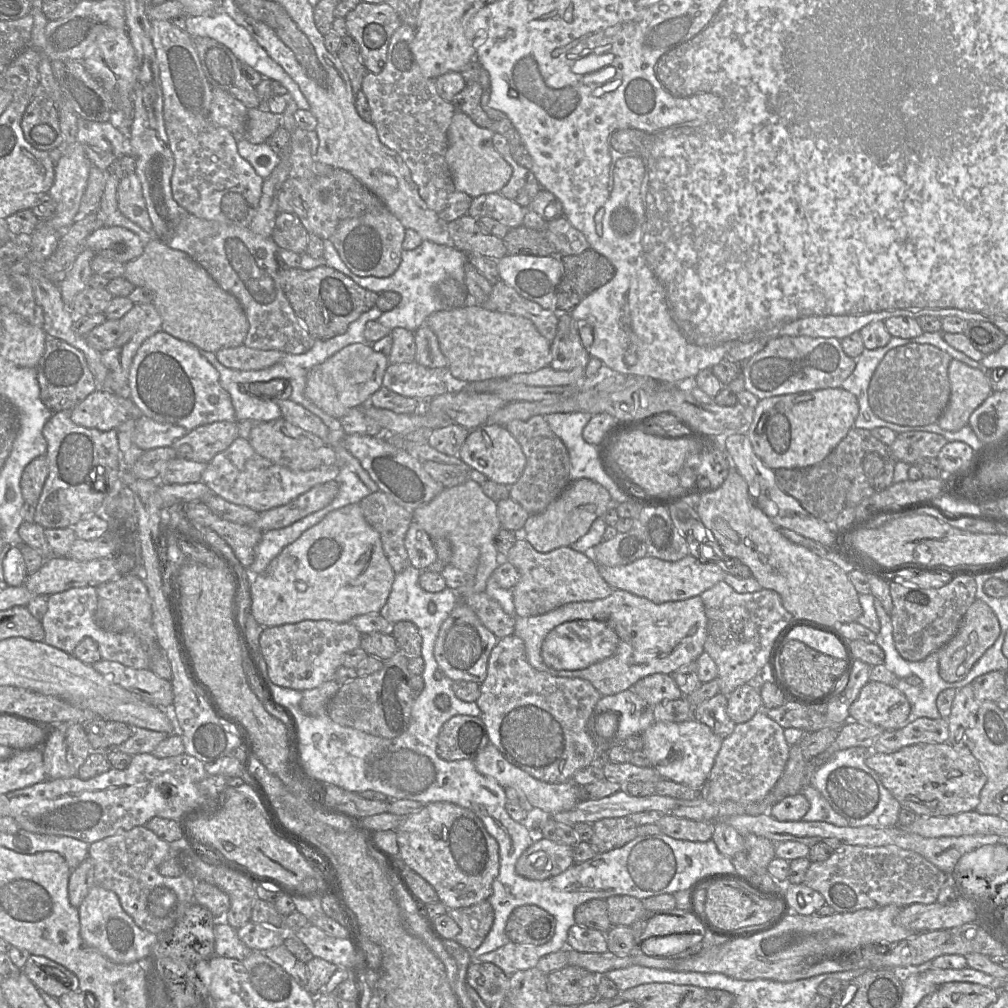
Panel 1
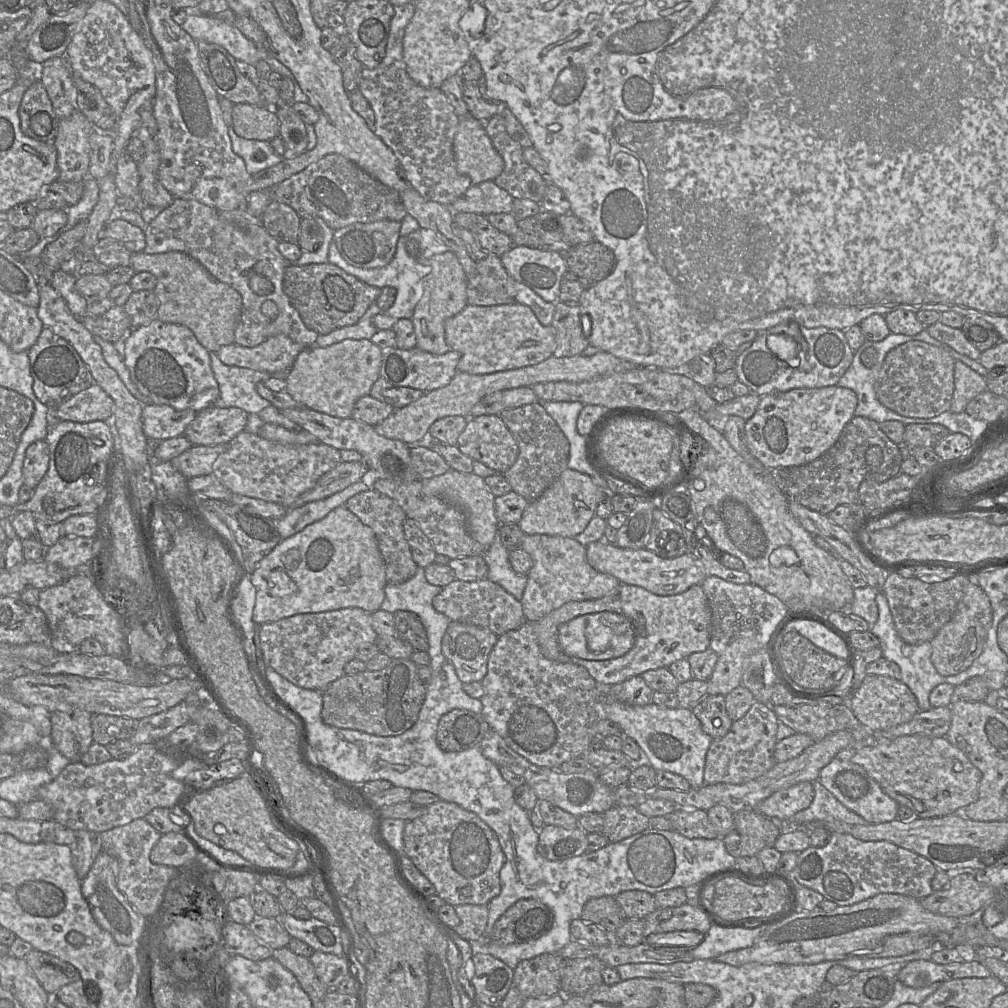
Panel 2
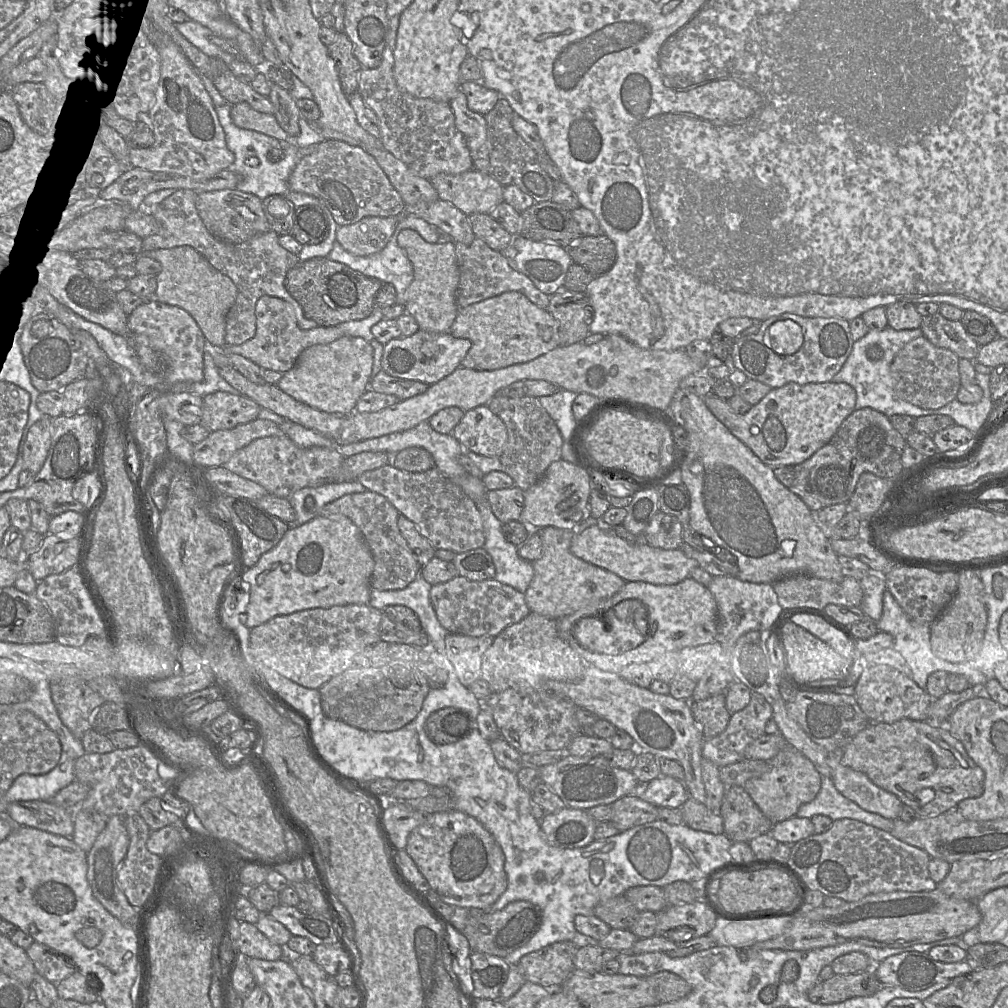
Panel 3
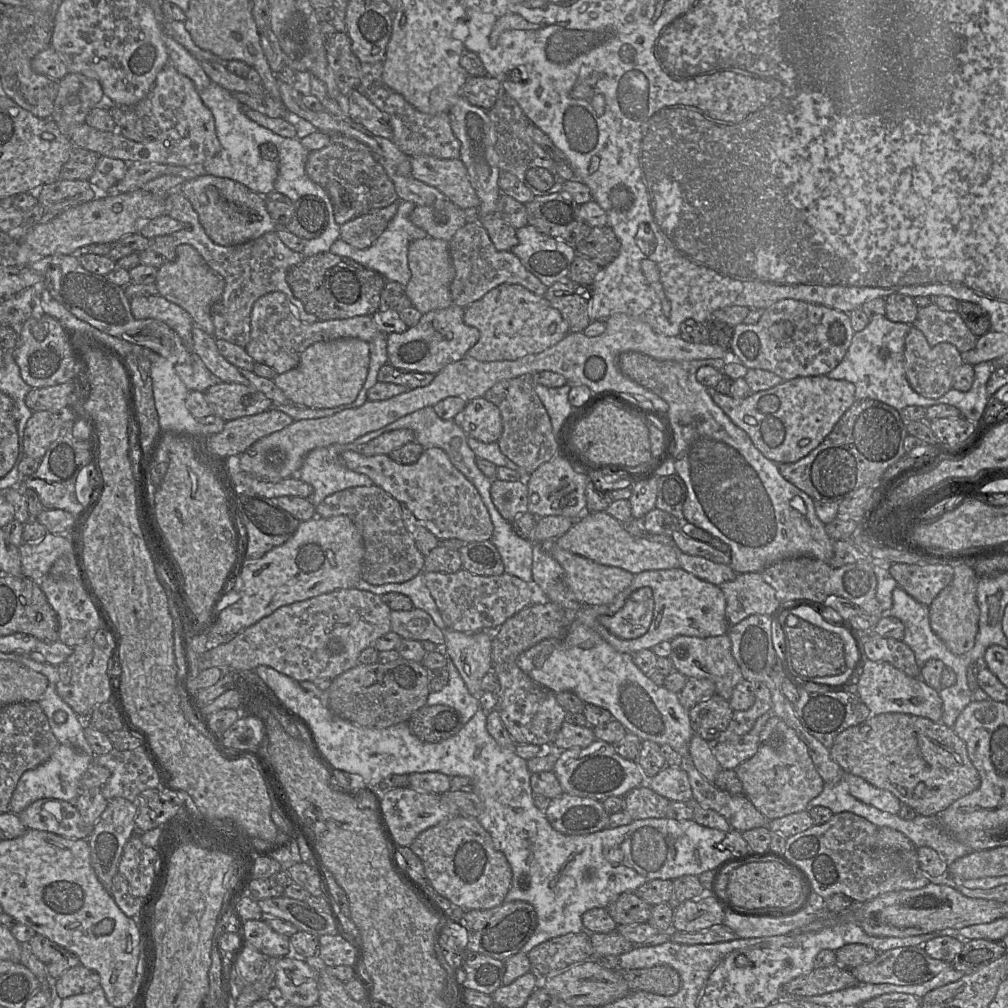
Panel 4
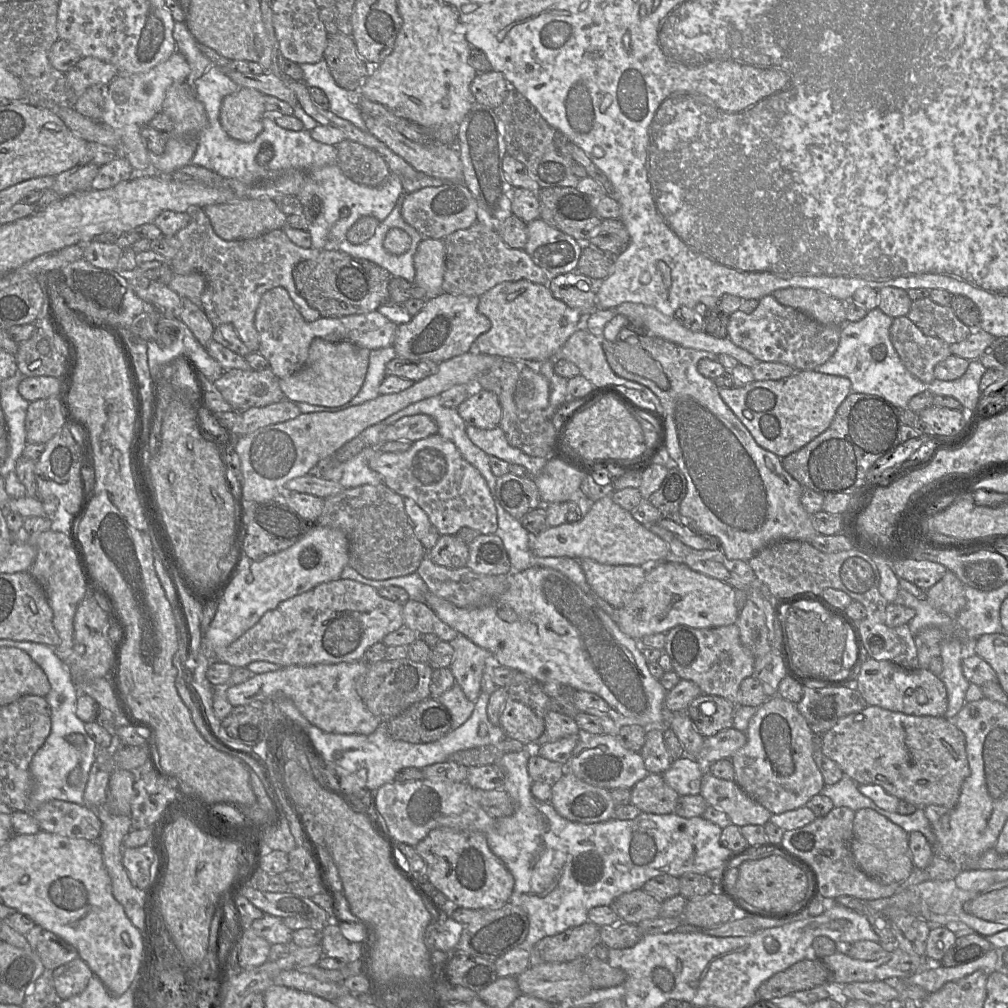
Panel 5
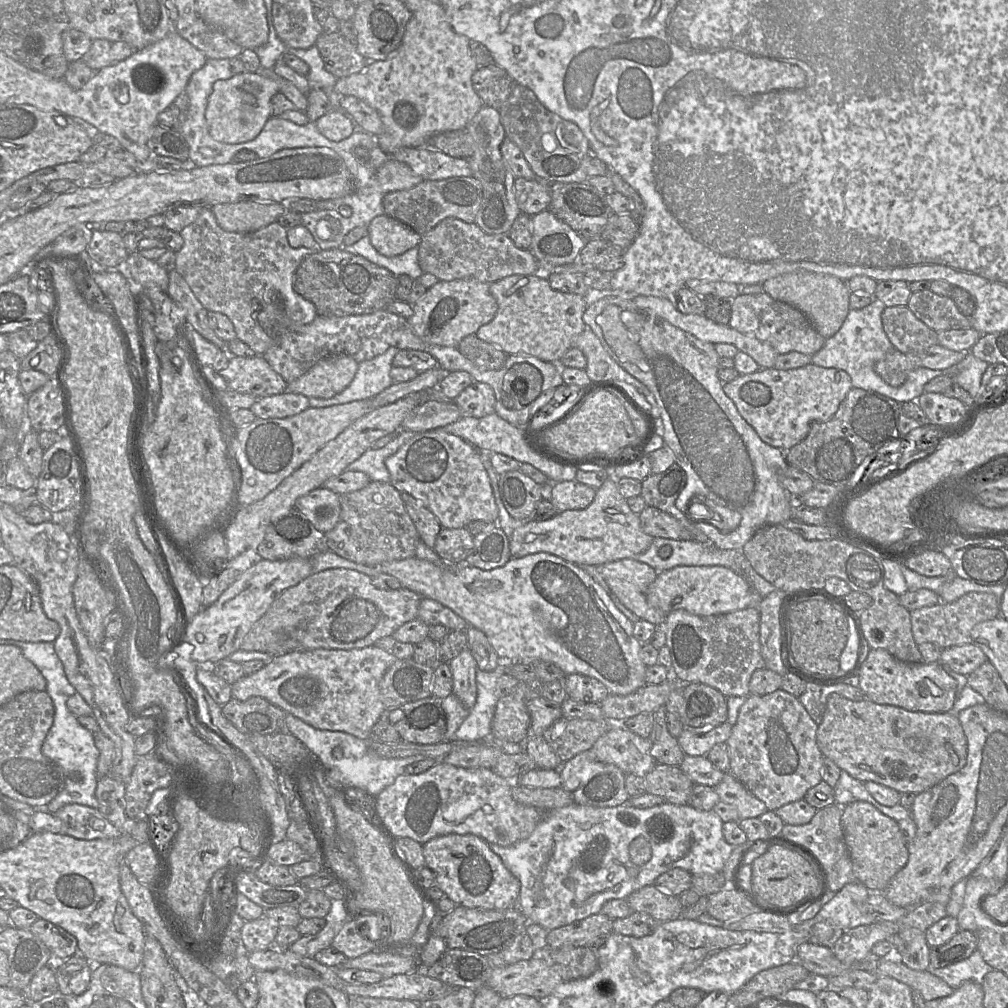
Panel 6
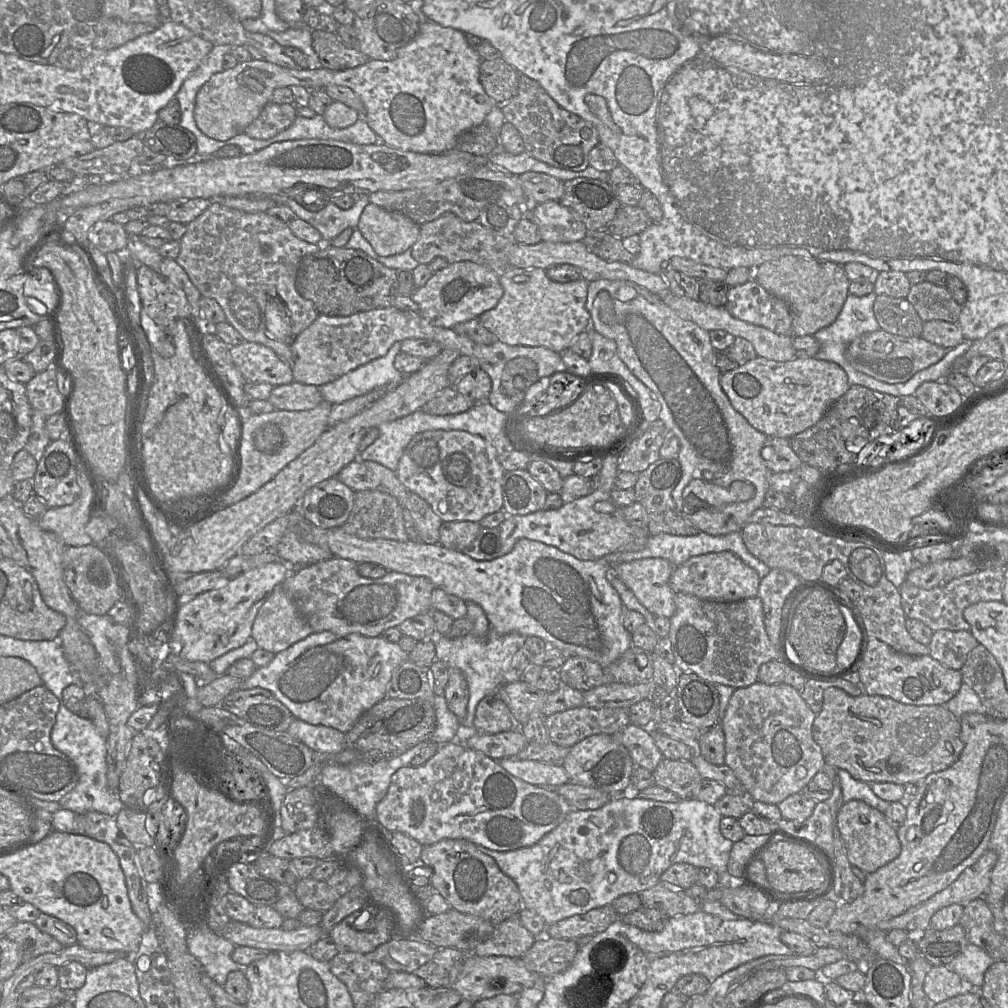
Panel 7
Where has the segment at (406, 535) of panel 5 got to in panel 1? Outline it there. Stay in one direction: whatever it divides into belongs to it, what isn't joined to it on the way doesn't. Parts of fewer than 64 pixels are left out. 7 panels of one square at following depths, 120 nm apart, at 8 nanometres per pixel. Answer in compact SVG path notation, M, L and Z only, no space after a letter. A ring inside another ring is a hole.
M382 491L370 493L359 502L366 522L381 538L384 553L396 574L410 565L405 536L413 513L397 504Z

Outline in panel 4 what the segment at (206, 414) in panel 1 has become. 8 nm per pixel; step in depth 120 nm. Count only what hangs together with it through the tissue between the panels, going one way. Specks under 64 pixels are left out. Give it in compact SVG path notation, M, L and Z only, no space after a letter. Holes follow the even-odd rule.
M158 294L132 298L130 308L136 319L151 318L165 323L177 333L183 345L193 353L193 320L179 305Z

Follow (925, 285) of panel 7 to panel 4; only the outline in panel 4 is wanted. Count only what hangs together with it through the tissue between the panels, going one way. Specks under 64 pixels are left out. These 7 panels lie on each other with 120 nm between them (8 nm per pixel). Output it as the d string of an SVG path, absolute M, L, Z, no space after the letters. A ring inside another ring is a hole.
M935 304L918 308L911 325L922 332L929 345L950 343L960 353L973 349L978 338L957 311L945 311Z

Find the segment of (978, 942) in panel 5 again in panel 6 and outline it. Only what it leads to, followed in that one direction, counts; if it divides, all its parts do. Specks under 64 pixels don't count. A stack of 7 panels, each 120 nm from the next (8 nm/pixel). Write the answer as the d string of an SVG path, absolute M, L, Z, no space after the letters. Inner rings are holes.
M959 930L946 944L929 950L929 963L933 968L944 968L969 958L977 950L975 933Z

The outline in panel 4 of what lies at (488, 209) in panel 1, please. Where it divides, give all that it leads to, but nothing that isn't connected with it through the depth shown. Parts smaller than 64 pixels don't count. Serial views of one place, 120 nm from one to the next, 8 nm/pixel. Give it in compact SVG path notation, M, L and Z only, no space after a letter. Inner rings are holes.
M432 156L411 157L412 176L436 188L462 210L473 213L479 198L461 159L439 159Z

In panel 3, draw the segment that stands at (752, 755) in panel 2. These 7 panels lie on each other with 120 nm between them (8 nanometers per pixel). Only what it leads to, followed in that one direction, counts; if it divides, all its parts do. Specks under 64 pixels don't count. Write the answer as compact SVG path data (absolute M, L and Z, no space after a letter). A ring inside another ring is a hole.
M752 692L748 706L731 715L725 731L716 737L705 739L703 758L719 767L745 760L746 748L766 734L766 724L772 717L771 705L761 694Z

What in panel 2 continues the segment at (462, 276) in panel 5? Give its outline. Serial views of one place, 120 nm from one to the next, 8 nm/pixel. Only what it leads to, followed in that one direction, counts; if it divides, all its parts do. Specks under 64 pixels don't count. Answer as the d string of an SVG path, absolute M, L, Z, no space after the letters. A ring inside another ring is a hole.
M493 253L476 262L473 276L467 278L467 303L476 306L523 304L534 312L544 326L552 325L555 311L555 303L545 301L531 288L513 279L504 268L501 258Z

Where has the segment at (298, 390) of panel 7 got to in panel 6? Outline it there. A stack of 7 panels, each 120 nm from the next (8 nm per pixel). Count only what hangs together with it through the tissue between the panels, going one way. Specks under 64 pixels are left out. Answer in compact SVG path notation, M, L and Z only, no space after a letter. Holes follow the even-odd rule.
M285 391L257 399L250 409L257 418L269 419L294 416L308 407L310 407L308 397Z

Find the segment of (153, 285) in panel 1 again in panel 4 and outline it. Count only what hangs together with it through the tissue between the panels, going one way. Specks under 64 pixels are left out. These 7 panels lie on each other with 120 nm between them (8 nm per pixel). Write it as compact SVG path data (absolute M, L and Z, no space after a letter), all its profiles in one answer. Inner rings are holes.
M181 244L176 248L175 260L165 261L158 269L156 285L159 295L179 305L190 315L196 326L214 336L211 307L221 297L225 281L220 274L208 266L192 246Z

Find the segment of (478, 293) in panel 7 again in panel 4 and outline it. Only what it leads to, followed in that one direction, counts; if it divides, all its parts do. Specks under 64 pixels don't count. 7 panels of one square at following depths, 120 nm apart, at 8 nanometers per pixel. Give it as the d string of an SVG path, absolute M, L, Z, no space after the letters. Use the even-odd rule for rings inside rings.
M451 306L423 314L419 323L403 333L387 336L388 361L396 368L421 373L437 374L445 366L464 358L467 352L479 341L477 328L464 323L465 308Z

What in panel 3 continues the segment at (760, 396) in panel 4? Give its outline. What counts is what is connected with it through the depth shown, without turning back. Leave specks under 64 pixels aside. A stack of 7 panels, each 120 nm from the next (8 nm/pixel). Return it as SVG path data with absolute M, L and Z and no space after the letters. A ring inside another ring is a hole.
M833 381L807 384L790 382L782 387L772 388L765 397L751 406L744 414L734 412L728 400L714 393L708 394L703 399L712 414L773 470L781 466L797 465L810 458L830 441L842 422L856 409L855 389L847 383Z

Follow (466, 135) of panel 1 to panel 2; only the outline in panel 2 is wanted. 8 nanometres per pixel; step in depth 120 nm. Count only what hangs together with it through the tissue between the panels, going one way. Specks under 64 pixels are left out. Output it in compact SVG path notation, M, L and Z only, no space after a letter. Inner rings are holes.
M470 115L459 118L453 142L453 152L457 171L469 177L473 184L494 181L504 169L504 161L488 137L484 122L478 121Z

